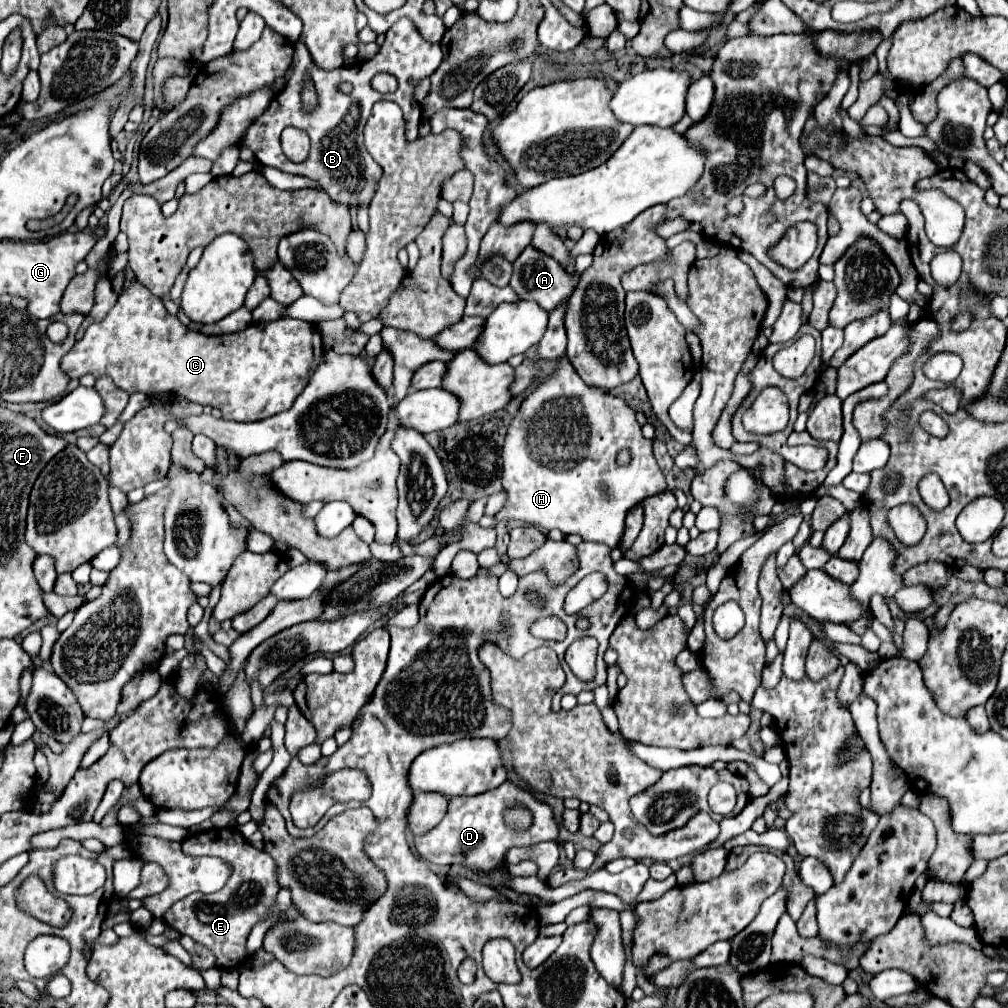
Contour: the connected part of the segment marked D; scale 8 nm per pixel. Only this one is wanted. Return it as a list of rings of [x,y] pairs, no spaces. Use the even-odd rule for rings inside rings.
[[[504,782],[502,786],[486,794],[478,794],[470,798],[452,798],[448,802],[448,812],[442,818],[442,822],[434,826],[428,834],[416,836],[414,846],[424,860],[438,866],[464,864],[476,870],[492,870],[498,864],[504,864],[504,856],[512,846],[530,846],[544,840],[558,840],[558,828],[560,824],[552,818],[550,806],[538,802],[536,798],[532,798],[530,792],[516,788],[512,782]],[[514,806],[524,806],[532,812],[530,828],[518,832],[504,822],[504,810]]]

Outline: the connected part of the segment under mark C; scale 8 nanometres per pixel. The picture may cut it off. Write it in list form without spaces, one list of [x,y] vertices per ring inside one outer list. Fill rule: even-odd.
[[[136,280],[118,296],[118,302],[114,304],[114,308],[108,312],[108,316],[98,322],[98,324],[92,324],[84,338],[78,340],[74,344],[74,348],[62,358],[60,362],[60,368],[70,376],[70,378],[82,378],[84,374],[92,374],[94,378],[100,378],[100,376],[110,376],[114,380],[114,384],[118,388],[122,388],[124,392],[128,394],[134,394],[134,392],[142,392],[142,394],[162,394],[162,396],[184,396],[188,398],[190,402],[196,402],[196,404],[202,404],[202,406],[210,406],[210,408],[218,408],[222,412],[222,418],[224,420],[242,420],[242,422],[254,422],[254,420],[264,420],[264,418],[270,418],[282,410],[288,410],[292,404],[294,404],[294,398],[306,388],[306,382],[310,382],[310,374],[314,372],[314,368],[318,366],[320,358],[324,354],[324,346],[322,346],[322,338],[320,338],[320,332],[314,324],[310,322],[304,322],[304,320],[292,320],[292,318],[282,318],[282,320],[276,320],[276,322],[258,322],[258,324],[250,324],[246,330],[242,332],[234,332],[234,334],[226,334],[226,336],[206,336],[206,334],[200,334],[200,332],[194,332],[194,330],[188,330],[186,326],[180,324],[180,320],[176,316],[170,316],[162,304],[162,300],[154,294],[150,294],[142,284],[138,284]]]

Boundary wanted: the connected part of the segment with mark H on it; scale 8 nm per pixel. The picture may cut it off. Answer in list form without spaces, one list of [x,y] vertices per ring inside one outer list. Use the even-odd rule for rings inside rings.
[[[566,354],[558,358],[556,370],[524,398],[520,410],[508,426],[502,460],[502,490],[506,494],[506,502],[496,514],[496,522],[512,518],[540,528],[558,528],[564,534],[582,536],[584,542],[602,542],[610,548],[620,544],[626,514],[650,494],[666,490],[664,474],[652,454],[652,440],[642,436],[634,410],[622,398],[582,382],[574,366],[570,366]],[[622,448],[632,452],[632,462],[628,466],[616,464],[616,454]]]

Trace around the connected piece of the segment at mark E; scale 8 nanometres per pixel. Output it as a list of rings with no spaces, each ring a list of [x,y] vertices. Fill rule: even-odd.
[[[210,828],[190,834],[186,840],[182,840],[182,852],[188,856],[218,856],[232,866],[232,874],[220,892],[188,894],[186,898],[174,902],[162,920],[180,934],[186,934],[192,940],[208,946],[218,958],[218,968],[236,970],[244,964],[246,938],[252,926],[268,914],[280,890],[276,882],[276,862],[264,850],[256,850],[234,828]]]

